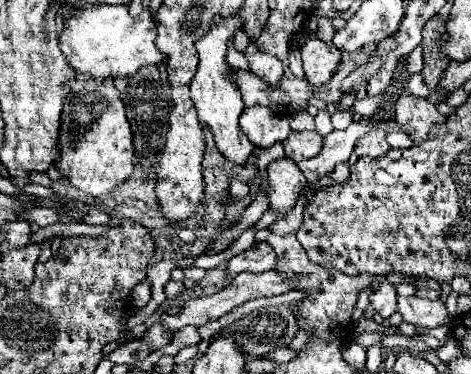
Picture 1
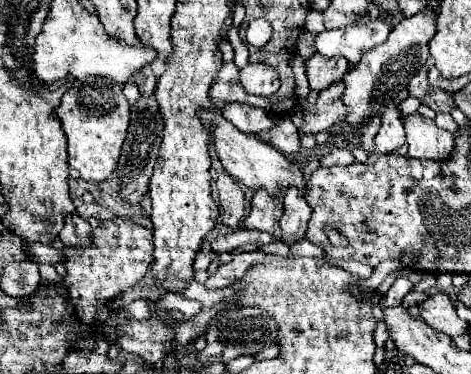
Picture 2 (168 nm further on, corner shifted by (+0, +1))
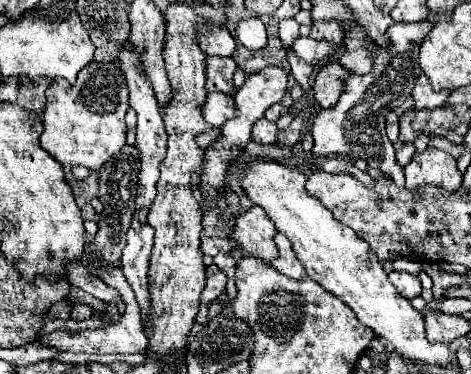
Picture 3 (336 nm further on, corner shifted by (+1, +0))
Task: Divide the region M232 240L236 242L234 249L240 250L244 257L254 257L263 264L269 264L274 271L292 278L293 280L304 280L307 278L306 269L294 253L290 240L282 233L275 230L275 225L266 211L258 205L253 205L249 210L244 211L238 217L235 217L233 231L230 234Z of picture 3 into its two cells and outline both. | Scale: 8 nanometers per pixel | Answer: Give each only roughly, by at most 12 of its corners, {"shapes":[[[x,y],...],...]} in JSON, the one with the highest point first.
{"shapes":[[[253,205],[235,217],[229,238],[244,257],[270,265],[274,222]],[[280,232],[272,269],[293,280],[307,278],[290,240]]]}

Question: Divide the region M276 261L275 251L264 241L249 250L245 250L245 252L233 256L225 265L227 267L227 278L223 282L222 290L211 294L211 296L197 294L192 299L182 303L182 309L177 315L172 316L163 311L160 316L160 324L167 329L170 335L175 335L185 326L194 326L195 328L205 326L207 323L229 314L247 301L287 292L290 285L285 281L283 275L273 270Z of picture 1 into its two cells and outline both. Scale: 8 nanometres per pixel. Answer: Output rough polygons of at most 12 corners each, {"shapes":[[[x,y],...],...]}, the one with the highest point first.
{"shapes":[[[263,241],[226,263],[230,285],[241,273],[273,270],[275,251]],[[275,270],[241,273],[211,296],[197,294],[160,324],[170,335],[200,328],[255,298],[290,289]]]}

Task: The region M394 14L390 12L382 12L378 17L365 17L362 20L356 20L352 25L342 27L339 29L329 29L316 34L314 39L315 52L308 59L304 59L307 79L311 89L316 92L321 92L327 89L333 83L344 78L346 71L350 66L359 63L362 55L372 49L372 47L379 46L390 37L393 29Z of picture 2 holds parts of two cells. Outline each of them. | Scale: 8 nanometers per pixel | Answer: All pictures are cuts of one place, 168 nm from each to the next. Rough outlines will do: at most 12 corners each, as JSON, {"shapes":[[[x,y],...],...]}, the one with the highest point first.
{"shapes":[[[382,12],[316,34],[315,51],[350,66],[390,37]],[[314,52],[304,59],[311,89],[321,92],[344,78],[350,63]]]}

